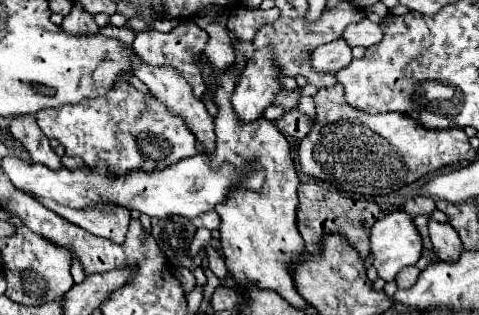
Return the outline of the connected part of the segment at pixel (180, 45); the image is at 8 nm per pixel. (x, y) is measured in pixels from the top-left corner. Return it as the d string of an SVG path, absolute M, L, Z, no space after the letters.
M182 20L178 26L174 26L166 34L156 32L156 30L145 30L136 34L132 49L144 62L150 62L150 64L156 64L156 66L162 66L162 64L174 66L186 78L186 82L192 86L194 96L202 98L202 94L206 90L206 84L202 82L202 68L200 68L198 60L202 58L208 40L210 40L210 36L208 36L206 30L196 26L193 20L190 20L190 22Z

